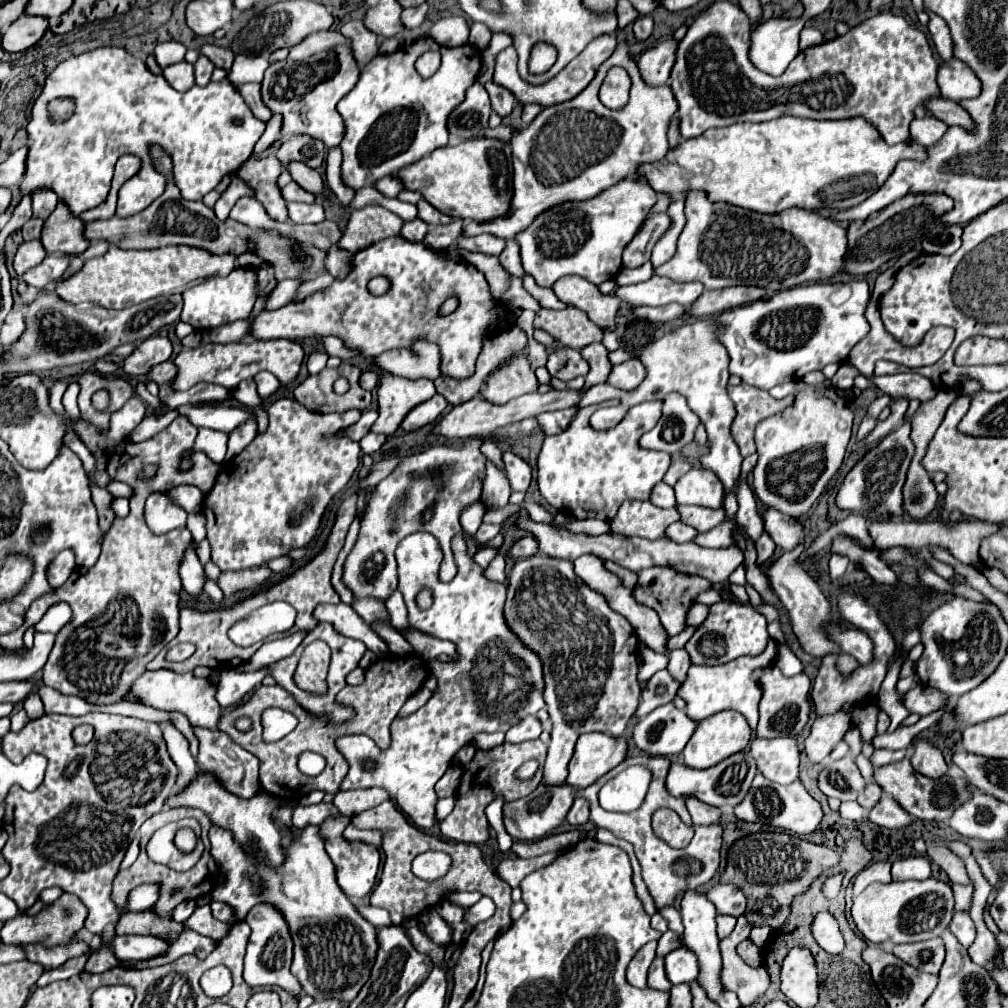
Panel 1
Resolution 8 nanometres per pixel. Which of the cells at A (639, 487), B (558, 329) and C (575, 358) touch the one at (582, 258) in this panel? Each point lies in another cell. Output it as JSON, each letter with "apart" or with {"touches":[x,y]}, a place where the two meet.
{"A":"apart","B":"apart","C":"apart"}

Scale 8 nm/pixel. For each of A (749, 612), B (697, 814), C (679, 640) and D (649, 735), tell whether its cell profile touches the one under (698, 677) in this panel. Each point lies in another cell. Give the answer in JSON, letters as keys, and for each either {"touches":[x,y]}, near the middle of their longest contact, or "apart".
{"A":{"touches":[733,659]},"B":"apart","C":"apart","D":{"touches":[690,717]}}

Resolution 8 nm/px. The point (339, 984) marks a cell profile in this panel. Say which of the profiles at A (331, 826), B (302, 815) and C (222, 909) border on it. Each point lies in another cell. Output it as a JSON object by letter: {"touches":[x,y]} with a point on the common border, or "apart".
{"A":{"touches":[334,866]},"B":{"touches":[304,826]},"C":{"touches":[229,906]}}

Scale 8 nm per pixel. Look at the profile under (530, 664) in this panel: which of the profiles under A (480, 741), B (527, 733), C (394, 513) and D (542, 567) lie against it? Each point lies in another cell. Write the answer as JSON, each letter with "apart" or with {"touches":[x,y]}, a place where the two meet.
{"A":{"touches":[487,732]},"B":{"touches":[520,721]},"C":{"touches":[441,552]},"D":{"touches":[526,645]}}

